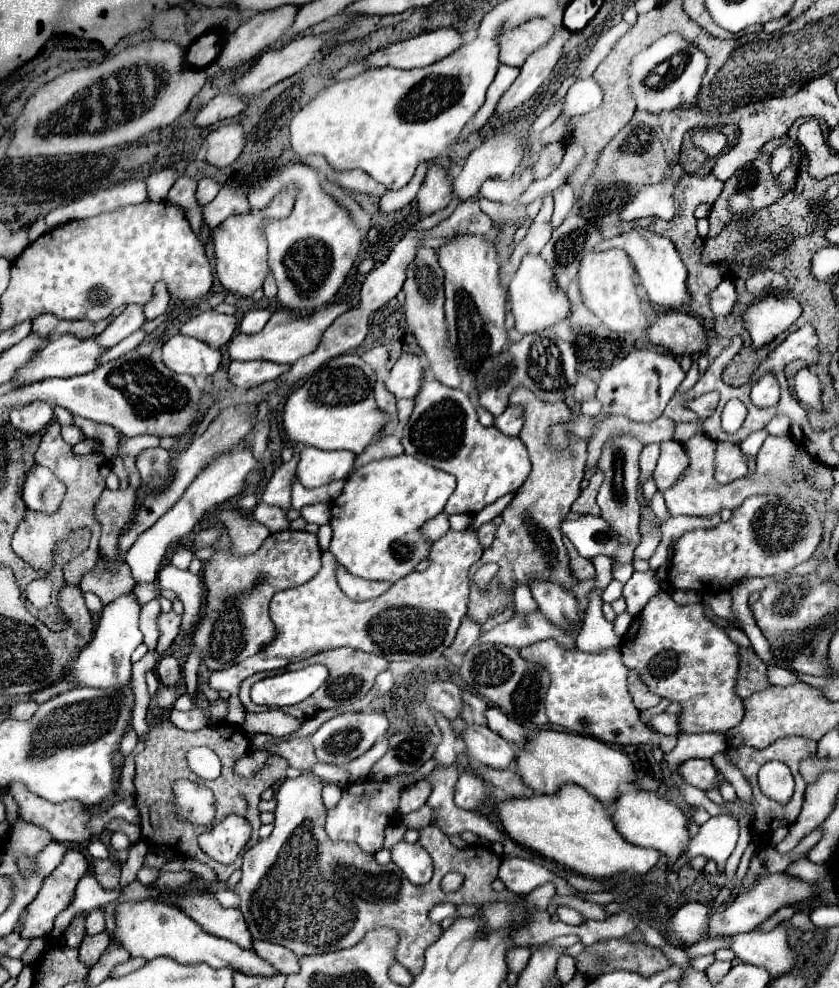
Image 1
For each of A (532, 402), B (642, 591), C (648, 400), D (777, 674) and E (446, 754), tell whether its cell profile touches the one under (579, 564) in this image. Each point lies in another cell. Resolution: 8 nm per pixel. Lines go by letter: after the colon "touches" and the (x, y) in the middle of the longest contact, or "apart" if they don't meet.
A: touches (569, 560)
B: apart
C: apart
D: apart
E: apart

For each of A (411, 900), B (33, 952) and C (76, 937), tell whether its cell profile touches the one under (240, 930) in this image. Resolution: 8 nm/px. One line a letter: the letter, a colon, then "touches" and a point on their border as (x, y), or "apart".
A: touches (246, 922)
B: apart
C: apart

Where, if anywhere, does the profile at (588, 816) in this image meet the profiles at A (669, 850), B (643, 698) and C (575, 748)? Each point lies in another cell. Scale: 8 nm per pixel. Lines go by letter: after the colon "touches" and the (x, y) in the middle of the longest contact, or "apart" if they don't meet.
A: touches (626, 839)
B: apart
C: touches (577, 785)

